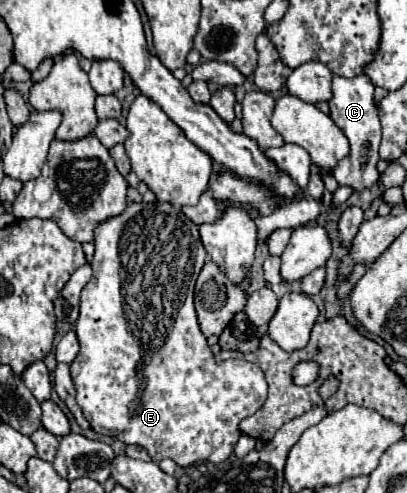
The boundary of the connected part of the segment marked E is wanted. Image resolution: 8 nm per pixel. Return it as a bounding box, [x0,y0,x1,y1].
[70,202,268,468]

